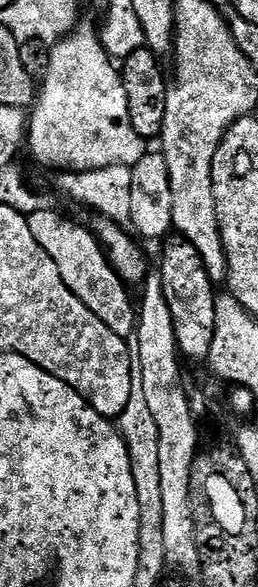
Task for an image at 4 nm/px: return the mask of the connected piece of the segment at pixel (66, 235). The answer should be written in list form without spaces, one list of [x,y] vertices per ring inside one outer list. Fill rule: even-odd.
[[[37,210],[28,216],[30,234],[34,234],[34,242],[42,246],[42,250],[52,259],[54,266],[58,266],[58,274],[70,291],[74,291],[76,284],[80,284],[80,288],[84,288],[88,296],[96,296],[96,292],[118,292],[118,277],[114,269],[111,266],[100,268],[100,264],[109,262],[95,235],[85,225],[84,229],[82,225],[75,224],[56,212],[44,211]],[[92,252],[96,252],[96,256],[92,256]]]

